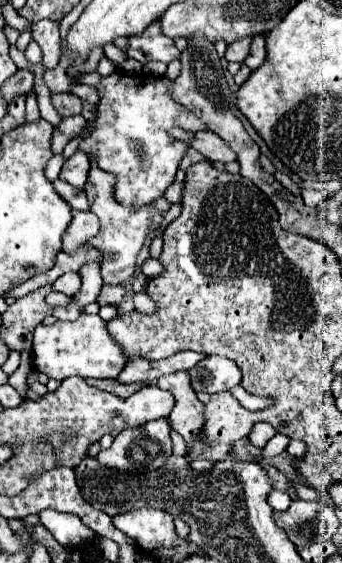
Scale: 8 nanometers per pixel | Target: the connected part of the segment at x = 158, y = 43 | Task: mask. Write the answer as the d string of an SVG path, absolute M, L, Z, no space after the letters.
M155 20L141 36L129 38L129 58L135 58L139 62L149 62L149 60L161 60L161 62L171 62L181 56L177 50L175 42L167 36L161 36L159 20Z

